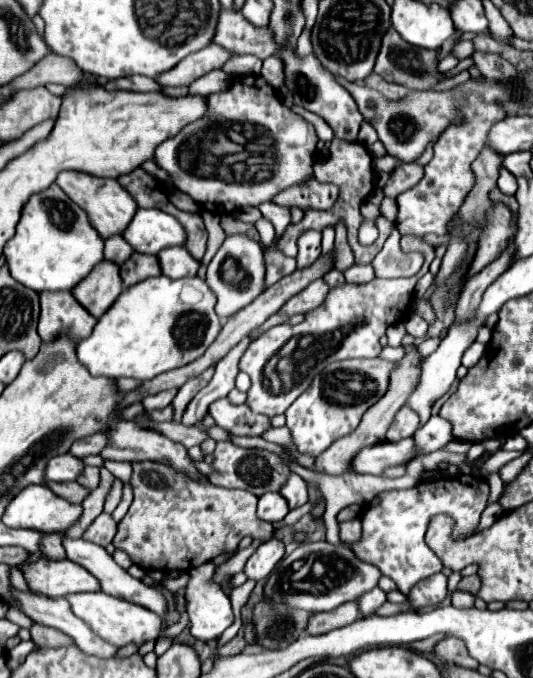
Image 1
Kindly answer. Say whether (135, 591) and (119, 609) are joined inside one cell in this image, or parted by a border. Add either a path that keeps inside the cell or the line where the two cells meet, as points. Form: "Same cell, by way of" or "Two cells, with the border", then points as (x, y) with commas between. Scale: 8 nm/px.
Two cells, with the border (101, 591), (111, 594), (116, 598), (133, 602), (138, 606), (143, 606), (158, 614), (162, 619), (161, 633)

